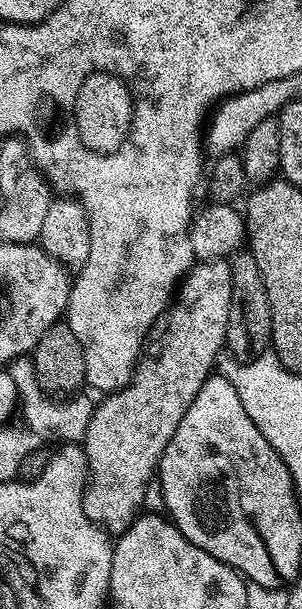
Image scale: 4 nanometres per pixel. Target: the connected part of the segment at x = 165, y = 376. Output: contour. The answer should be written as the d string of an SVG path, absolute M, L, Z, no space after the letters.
M209 259L189 267L167 311L152 328L132 380L120 391L105 394L101 398L104 400L93 406L82 440L88 462L84 512L109 536L119 537L141 514L148 482L153 482L166 445L198 389L213 374L212 366L225 350L231 292L232 265L228 259Z

